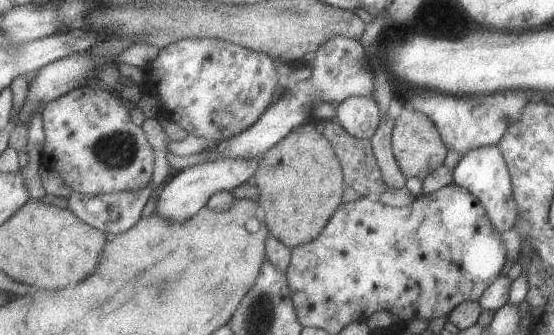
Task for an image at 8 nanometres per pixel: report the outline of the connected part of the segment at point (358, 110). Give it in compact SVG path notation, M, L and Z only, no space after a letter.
M347 97L336 107L337 122L347 134L358 139L370 139L377 128L380 112L371 98Z

